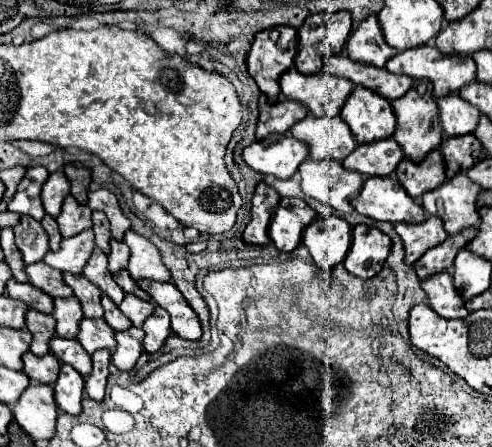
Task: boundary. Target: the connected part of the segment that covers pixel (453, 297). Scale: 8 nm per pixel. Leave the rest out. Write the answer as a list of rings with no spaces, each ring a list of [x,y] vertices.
[[[449,272],[433,274],[431,278],[421,282],[423,290],[429,296],[431,308],[441,318],[465,318],[469,312],[465,308],[465,300],[461,300],[459,292],[453,286],[453,276]]]

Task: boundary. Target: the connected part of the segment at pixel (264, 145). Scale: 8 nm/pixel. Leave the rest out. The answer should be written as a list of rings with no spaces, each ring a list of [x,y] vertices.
[[[271,134],[267,140],[257,140],[243,150],[249,168],[277,178],[291,178],[307,156],[307,144],[287,134]]]

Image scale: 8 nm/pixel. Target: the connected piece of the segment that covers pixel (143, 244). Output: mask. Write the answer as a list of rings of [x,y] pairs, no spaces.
[[[133,230],[125,234],[125,244],[131,248],[131,260],[127,268],[135,280],[141,280],[141,278],[159,280],[159,282],[171,280],[171,274],[161,262],[161,254],[155,244],[151,244],[147,238],[139,236]]]

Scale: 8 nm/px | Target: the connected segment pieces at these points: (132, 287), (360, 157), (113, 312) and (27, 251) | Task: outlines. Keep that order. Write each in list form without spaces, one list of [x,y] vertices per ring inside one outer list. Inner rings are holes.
[[[121,270],[121,272],[113,274],[113,278],[115,278],[115,282],[117,282],[127,294],[135,294],[135,296],[139,296],[141,300],[151,300],[151,296],[149,296],[145,290],[141,290],[141,288],[137,286],[137,282],[129,276],[127,270]]]
[[[393,138],[375,140],[371,144],[359,144],[345,160],[347,170],[357,170],[367,176],[389,176],[395,172],[403,158],[401,146]]]
[[[103,296],[101,302],[103,302],[103,308],[105,308],[105,320],[113,330],[127,330],[127,328],[133,326],[131,320],[113,304],[113,300],[109,300],[109,296]]]
[[[21,216],[21,222],[13,230],[15,230],[15,244],[21,250],[25,264],[41,262],[43,256],[49,252],[49,240],[41,224],[29,216]]]

